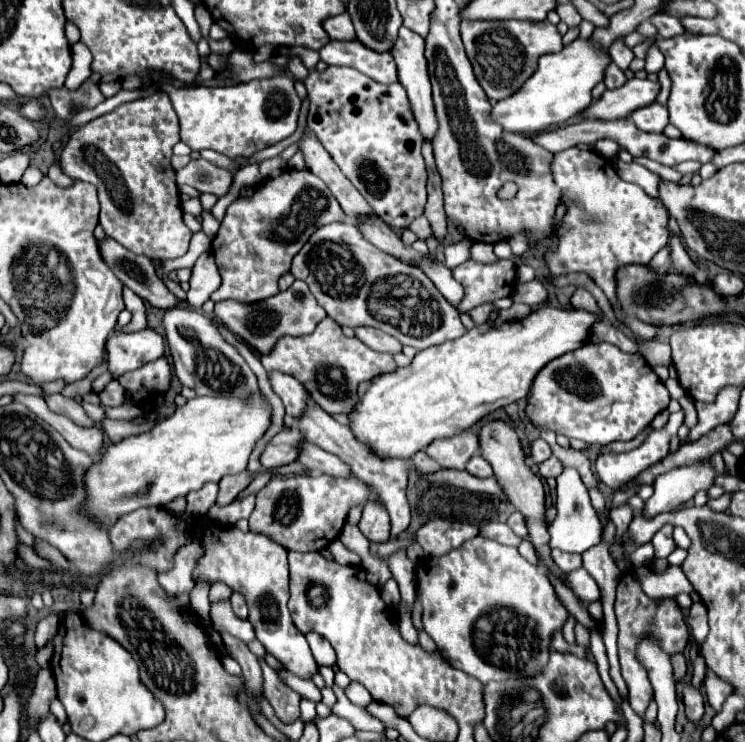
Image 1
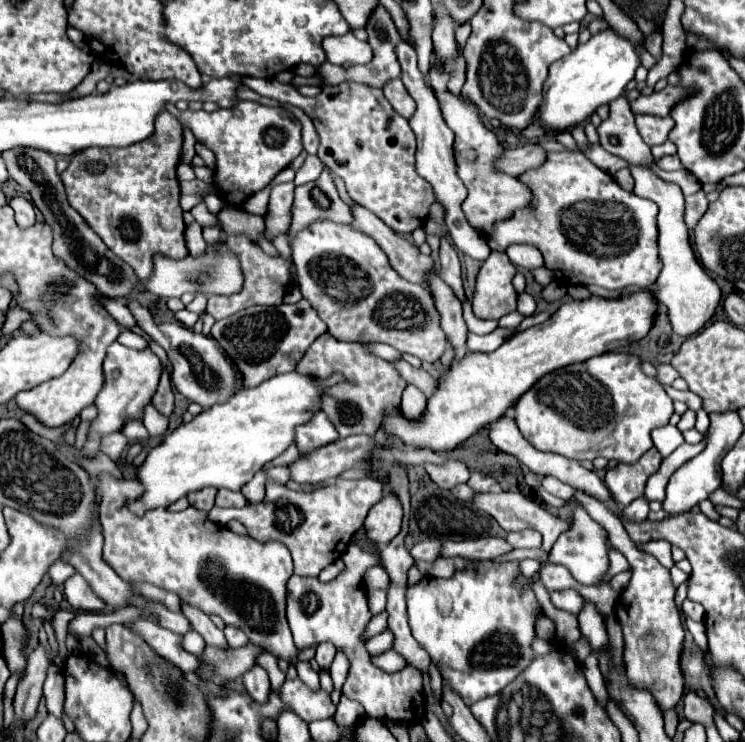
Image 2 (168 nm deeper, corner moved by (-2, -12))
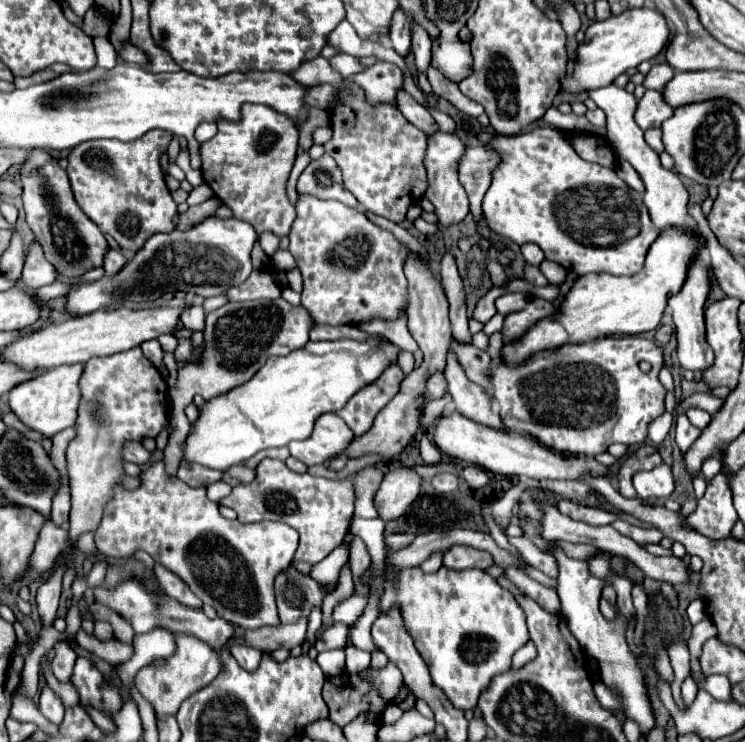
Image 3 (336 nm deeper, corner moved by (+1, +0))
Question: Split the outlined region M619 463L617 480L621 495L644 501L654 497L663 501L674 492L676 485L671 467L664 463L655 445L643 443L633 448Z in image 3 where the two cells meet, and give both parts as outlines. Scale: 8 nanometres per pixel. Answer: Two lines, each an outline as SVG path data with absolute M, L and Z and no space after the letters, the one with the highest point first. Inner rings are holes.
M646 442L640 447L633 448L626 457L619 460L617 480L619 481L618 492L627 498L636 497L632 479L641 471L651 471L664 464L658 447Z
M661 464L651 471L641 471L632 479L636 497L648 501L654 497L657 501L663 501L674 492L675 483L671 467Z

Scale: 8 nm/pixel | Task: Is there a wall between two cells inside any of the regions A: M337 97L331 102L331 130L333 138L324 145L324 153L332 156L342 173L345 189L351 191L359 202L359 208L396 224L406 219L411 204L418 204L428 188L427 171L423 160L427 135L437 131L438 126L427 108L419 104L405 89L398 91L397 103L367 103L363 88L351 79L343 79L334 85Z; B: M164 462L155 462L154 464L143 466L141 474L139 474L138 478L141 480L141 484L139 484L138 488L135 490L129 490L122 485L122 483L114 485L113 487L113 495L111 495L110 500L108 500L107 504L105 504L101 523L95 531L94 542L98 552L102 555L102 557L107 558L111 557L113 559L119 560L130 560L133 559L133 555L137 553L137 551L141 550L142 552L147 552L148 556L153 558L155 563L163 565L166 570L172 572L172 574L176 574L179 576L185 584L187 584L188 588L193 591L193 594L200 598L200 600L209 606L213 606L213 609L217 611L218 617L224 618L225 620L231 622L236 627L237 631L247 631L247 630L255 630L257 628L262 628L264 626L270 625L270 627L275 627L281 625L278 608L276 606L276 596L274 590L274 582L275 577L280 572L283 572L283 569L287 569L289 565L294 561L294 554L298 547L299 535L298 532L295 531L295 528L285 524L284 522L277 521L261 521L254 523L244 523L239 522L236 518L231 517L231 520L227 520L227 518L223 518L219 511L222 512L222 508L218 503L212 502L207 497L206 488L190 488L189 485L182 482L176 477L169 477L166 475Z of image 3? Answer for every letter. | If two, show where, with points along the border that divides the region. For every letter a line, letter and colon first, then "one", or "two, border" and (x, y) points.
A: two, border (396, 103), (395, 106), (400, 113), (426, 135)
B: one

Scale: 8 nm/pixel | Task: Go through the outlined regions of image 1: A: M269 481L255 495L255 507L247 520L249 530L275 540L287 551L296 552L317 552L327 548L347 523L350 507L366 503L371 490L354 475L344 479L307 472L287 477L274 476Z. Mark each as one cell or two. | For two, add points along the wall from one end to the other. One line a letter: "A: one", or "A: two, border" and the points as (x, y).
A: one

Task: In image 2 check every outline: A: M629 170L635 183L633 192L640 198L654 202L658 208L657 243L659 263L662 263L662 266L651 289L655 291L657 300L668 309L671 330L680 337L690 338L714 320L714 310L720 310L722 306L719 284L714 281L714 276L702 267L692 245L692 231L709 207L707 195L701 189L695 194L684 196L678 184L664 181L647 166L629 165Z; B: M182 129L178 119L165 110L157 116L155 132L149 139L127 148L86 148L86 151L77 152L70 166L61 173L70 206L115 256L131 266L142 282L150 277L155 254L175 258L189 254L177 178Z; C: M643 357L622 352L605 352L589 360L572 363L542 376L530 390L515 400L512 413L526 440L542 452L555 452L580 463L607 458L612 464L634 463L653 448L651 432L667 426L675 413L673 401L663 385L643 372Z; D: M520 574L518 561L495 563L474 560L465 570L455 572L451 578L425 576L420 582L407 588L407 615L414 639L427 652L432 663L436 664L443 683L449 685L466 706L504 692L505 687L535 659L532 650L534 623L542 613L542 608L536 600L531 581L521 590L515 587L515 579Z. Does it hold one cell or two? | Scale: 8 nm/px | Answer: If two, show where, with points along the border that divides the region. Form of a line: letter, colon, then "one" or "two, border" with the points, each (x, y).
A: two, border (685, 196), (684, 223), (691, 232)
B: one
C: one
D: one

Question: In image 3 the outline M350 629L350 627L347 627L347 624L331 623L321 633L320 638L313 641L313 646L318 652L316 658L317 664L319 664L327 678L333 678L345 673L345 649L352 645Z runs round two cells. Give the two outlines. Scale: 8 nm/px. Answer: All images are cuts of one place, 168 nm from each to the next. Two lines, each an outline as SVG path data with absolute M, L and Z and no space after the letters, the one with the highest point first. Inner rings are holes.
M331 623L321 633L320 638L313 641L313 646L318 653L344 647L348 636L350 637L350 629L347 624Z
M348 636L346 646L336 650L324 650L319 652L316 658L317 664L328 678L340 676L345 673L345 649L352 645L351 638Z

